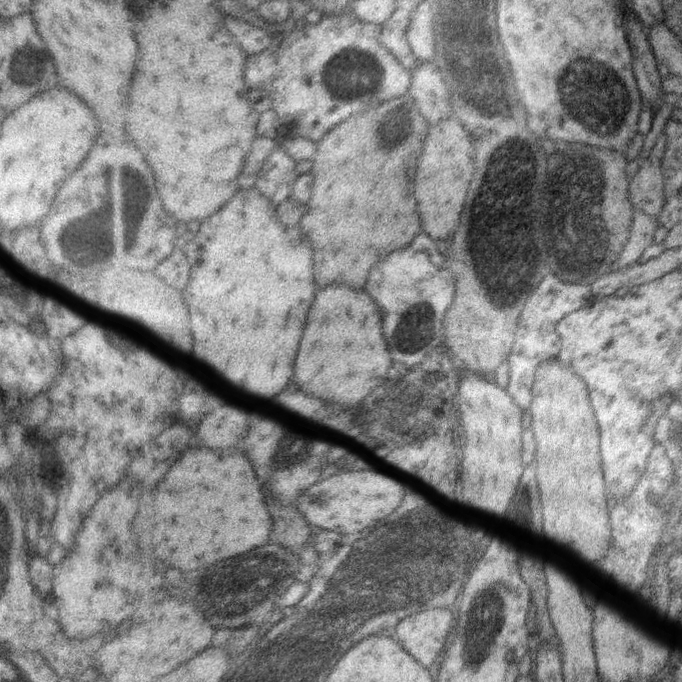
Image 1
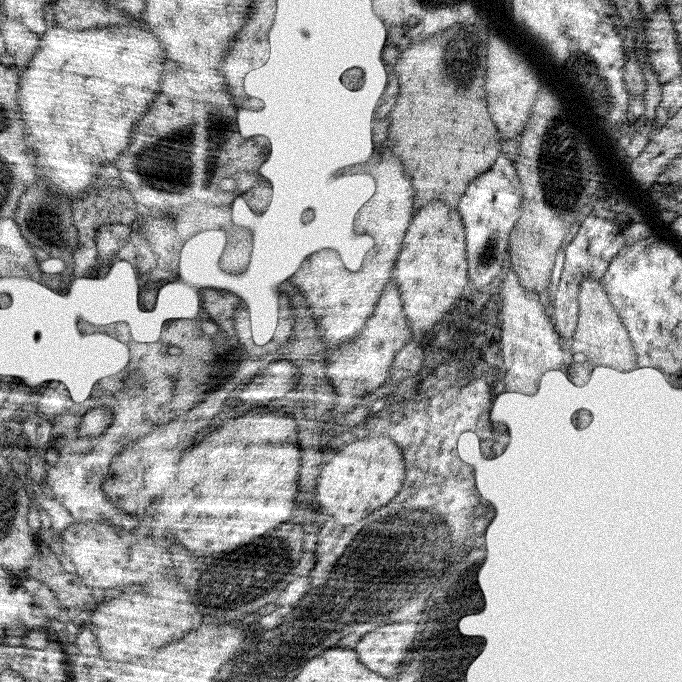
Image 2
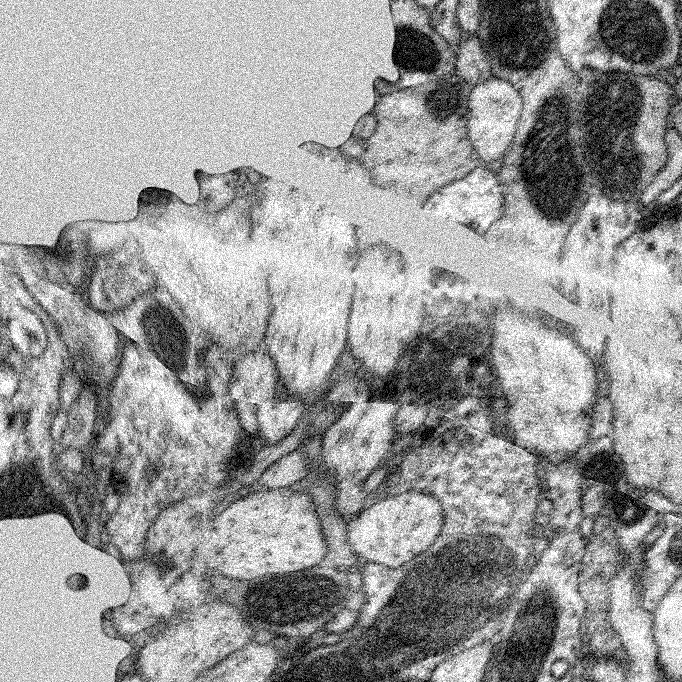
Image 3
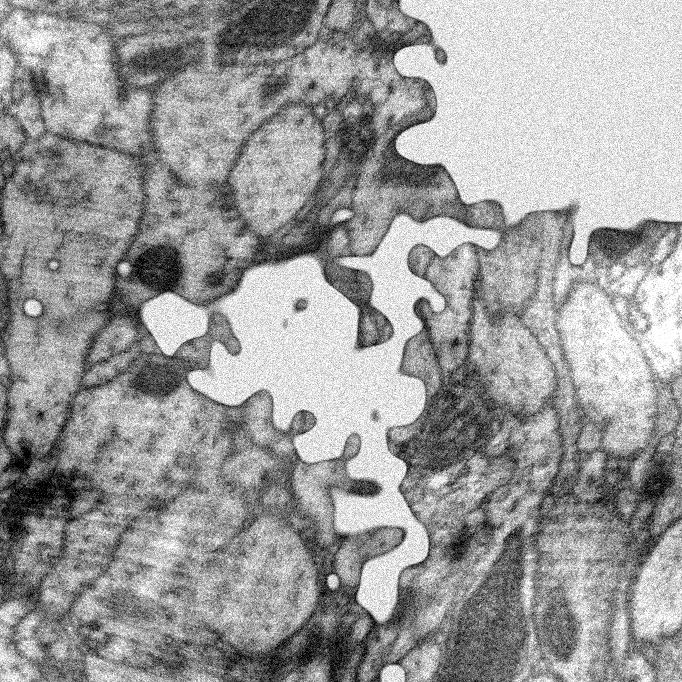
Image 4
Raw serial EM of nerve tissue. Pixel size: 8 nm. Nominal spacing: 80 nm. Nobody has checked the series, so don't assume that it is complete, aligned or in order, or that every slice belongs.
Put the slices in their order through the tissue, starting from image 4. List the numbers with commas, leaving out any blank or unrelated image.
4, 2, 3, 1

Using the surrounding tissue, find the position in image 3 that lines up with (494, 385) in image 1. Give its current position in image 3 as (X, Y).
(554, 339)

